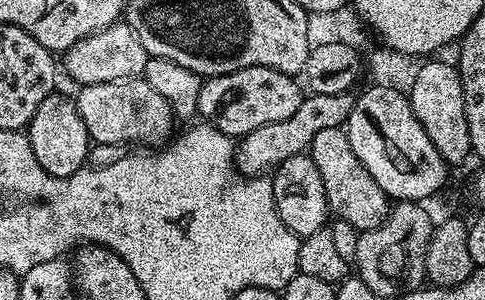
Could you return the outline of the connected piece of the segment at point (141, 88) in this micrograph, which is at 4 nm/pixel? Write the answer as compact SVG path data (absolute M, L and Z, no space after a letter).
M144 76L107 80L103 84L82 86L76 92L77 111L93 142L132 144L132 142L162 141L161 143L164 143L174 133L175 115L172 105L161 95L160 90L151 88L151 84L147 84Z

